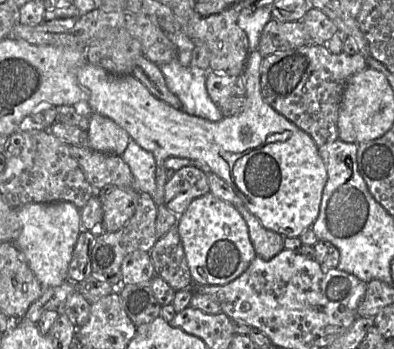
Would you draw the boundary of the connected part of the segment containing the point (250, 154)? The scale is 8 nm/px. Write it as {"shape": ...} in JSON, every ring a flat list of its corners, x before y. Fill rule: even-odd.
{"shape":[[259,51,249,53,245,69,240,75,245,88,245,108,239,114,225,117,217,122,193,116,172,107,156,98,141,81,132,75,115,75,87,62,78,69,77,79,89,92,87,105,90,111,112,119,125,129,131,139,153,154,156,166,163,164,167,157,200,161,209,167,210,172,229,184,247,210,261,222,263,227,285,238,299,237,304,230,311,228,319,215,322,193,328,177,327,169,312,137,275,111,262,98,260,88,262,61,263,56],[284,131,291,132,287,140,267,142,269,135]]}

